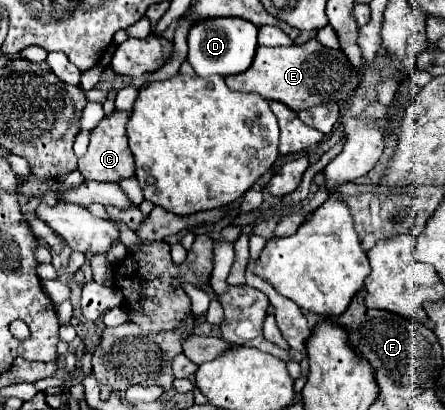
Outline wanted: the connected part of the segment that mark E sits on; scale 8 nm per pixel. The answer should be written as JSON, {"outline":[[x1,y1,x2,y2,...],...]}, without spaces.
{"outline":[[310,38,304,44,290,44,278,48,258,46,252,66,242,74,226,76,226,84,232,90,256,92,266,100,278,100,294,112,302,112,324,102,348,100,360,88,362,74,350,64,350,60,340,48,330,50,322,46,316,38]]}

